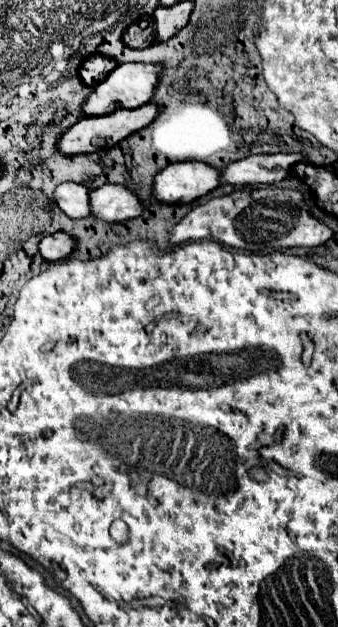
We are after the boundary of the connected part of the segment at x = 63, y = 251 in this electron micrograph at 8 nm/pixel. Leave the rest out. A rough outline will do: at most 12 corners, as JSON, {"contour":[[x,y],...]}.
{"contour":[[65,232],[45,236],[39,244],[49,262],[65,260],[77,240]]}

